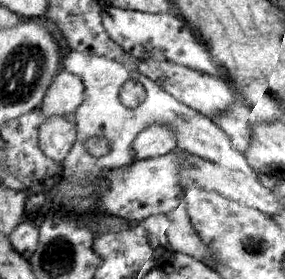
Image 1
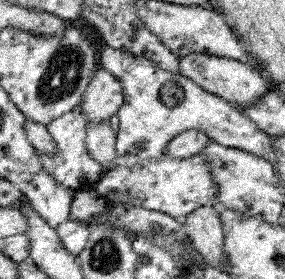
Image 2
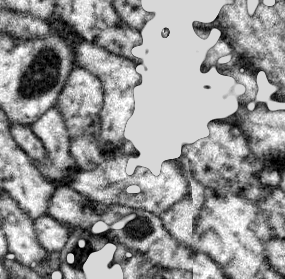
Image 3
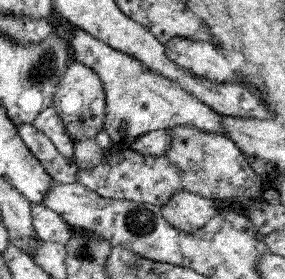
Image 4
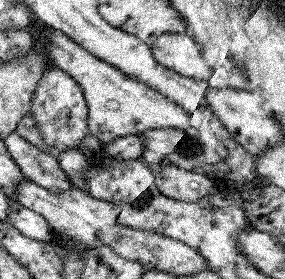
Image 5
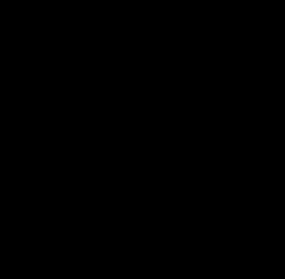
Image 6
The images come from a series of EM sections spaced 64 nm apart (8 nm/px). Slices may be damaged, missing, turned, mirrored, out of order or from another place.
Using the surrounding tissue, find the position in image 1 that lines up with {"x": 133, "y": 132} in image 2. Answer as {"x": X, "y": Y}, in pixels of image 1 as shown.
{"x": 90, "y": 134}

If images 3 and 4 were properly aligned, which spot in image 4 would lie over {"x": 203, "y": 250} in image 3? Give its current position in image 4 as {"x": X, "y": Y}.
{"x": 207, "y": 268}

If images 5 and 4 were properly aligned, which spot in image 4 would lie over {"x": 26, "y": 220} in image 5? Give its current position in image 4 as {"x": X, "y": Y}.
{"x": 42, "y": 218}

